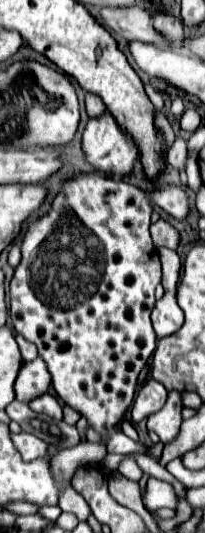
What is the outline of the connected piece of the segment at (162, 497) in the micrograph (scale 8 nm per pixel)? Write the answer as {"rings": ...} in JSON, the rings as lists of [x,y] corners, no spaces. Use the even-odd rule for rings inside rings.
{"rings":[[[151,477],[147,481],[147,493],[143,495],[143,503],[149,511],[157,511],[163,507],[175,509],[177,507],[177,493],[171,483]]]}

